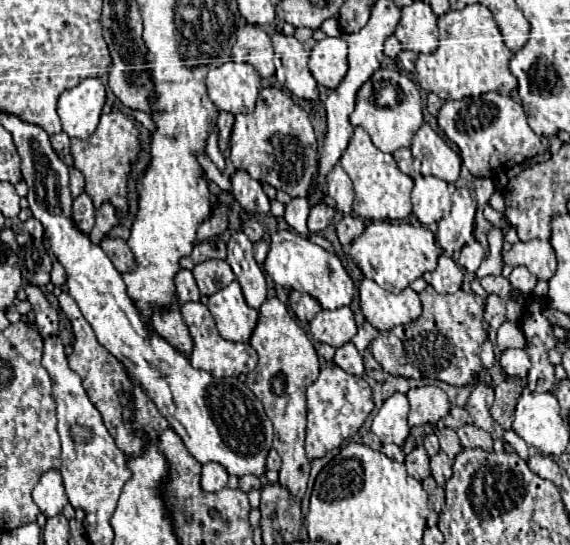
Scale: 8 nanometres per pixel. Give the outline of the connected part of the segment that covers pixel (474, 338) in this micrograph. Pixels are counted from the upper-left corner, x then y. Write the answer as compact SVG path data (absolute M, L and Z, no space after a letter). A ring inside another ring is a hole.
M427 287L419 297L423 303L421 317L413 323L381 331L371 343L373 357L391 375L407 379L437 379L457 387L473 385L481 371L481 345L487 339L483 307L475 301L475 295L467 291L439 295L433 287Z

